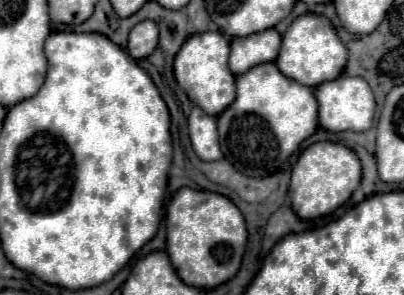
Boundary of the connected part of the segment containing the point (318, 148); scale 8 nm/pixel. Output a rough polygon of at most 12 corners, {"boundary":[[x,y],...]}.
{"boundary":[[316,142],[290,178],[302,220],[326,216],[360,184],[358,156]]}

